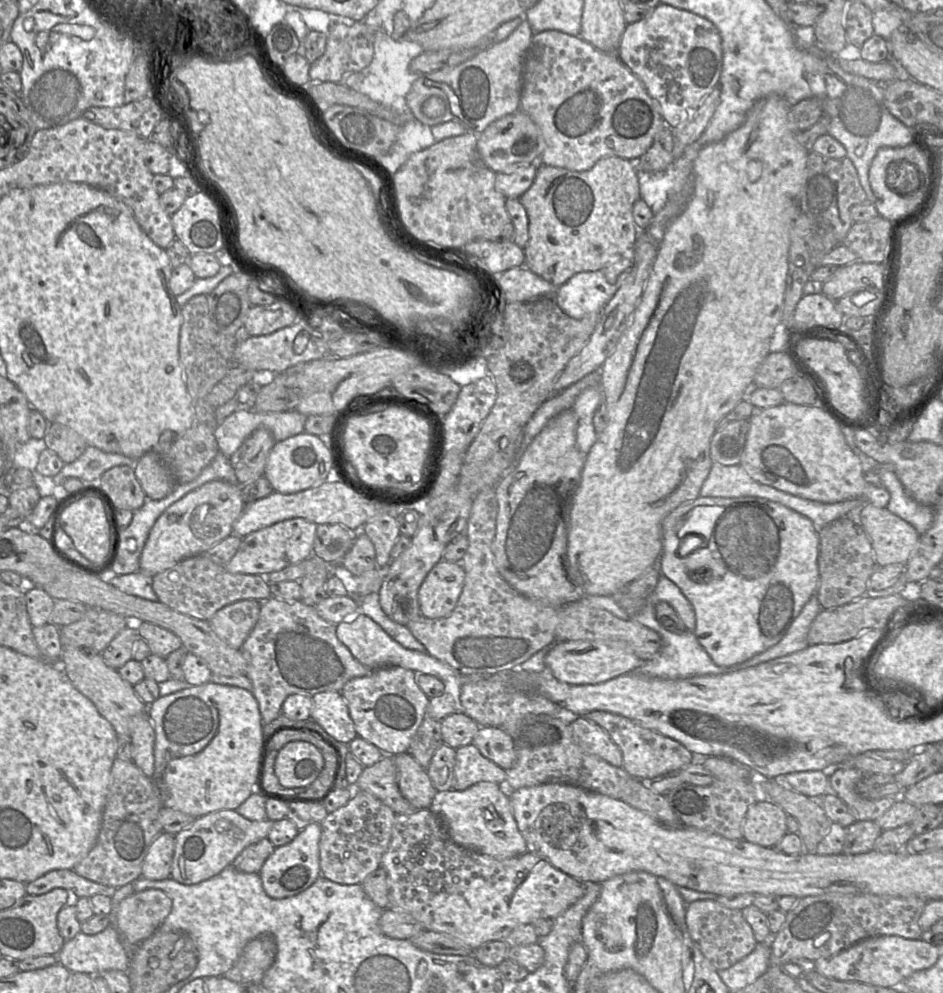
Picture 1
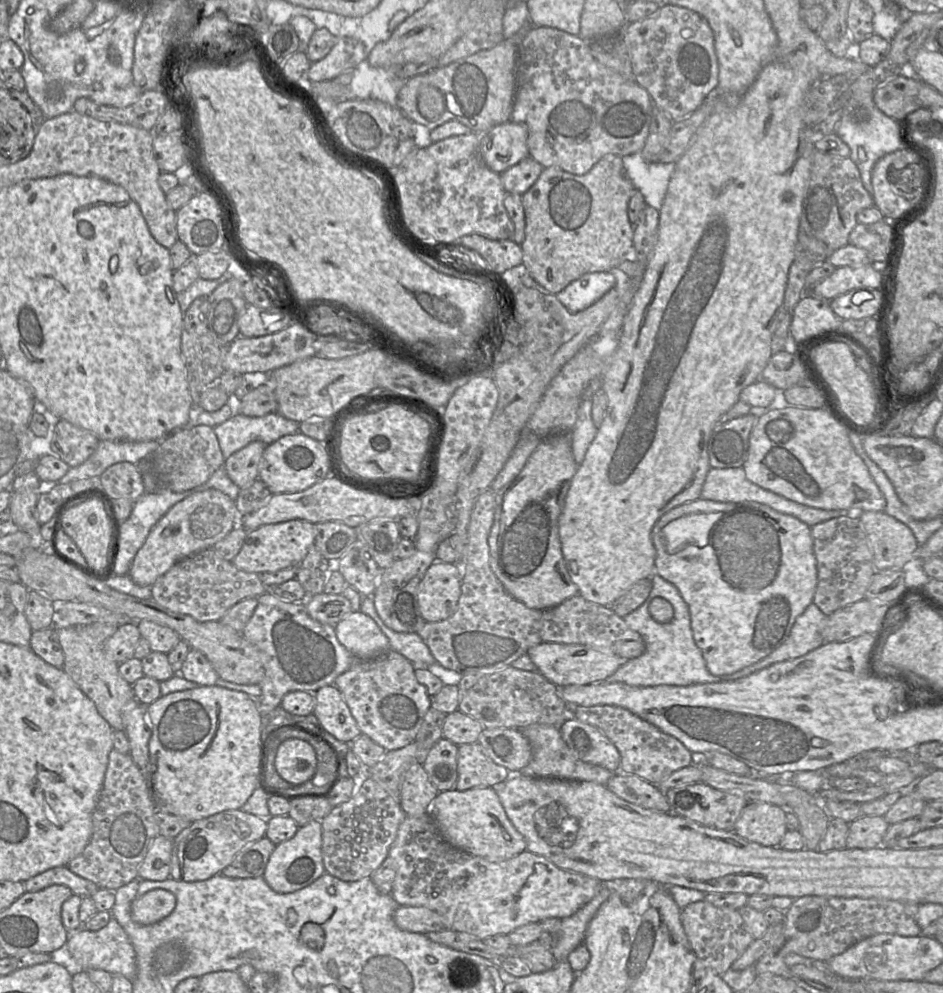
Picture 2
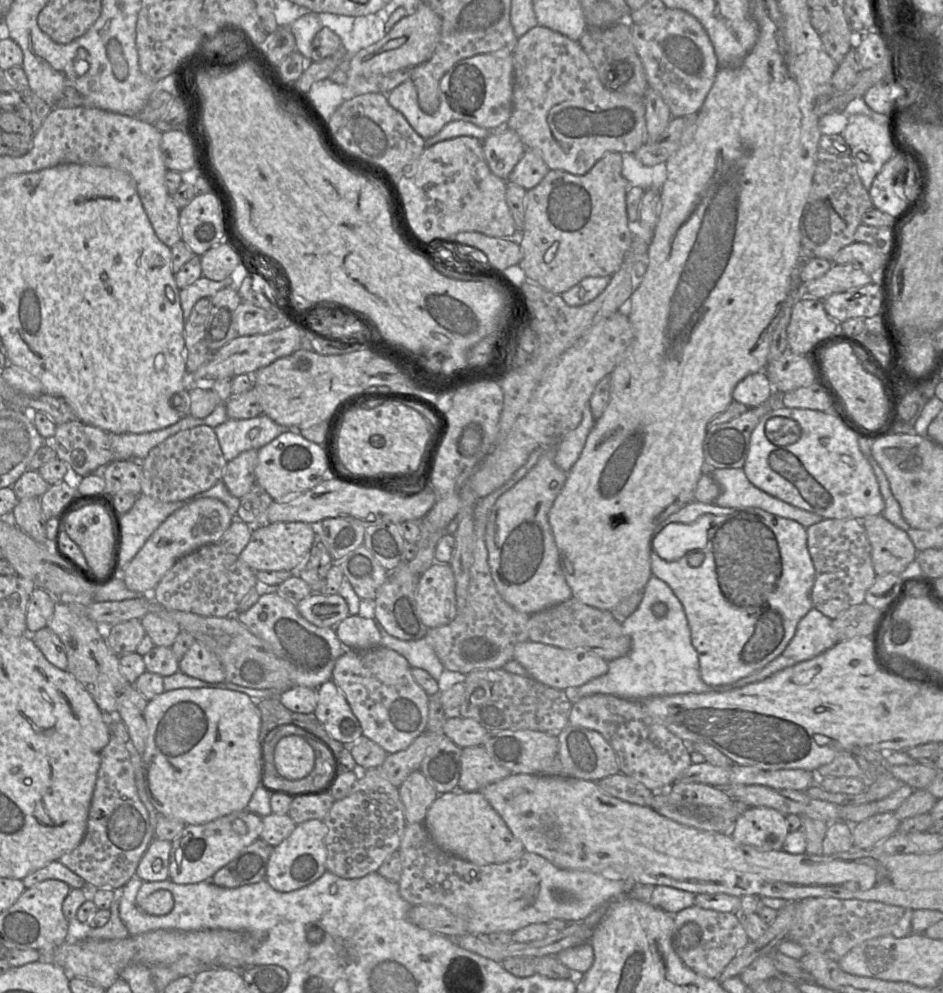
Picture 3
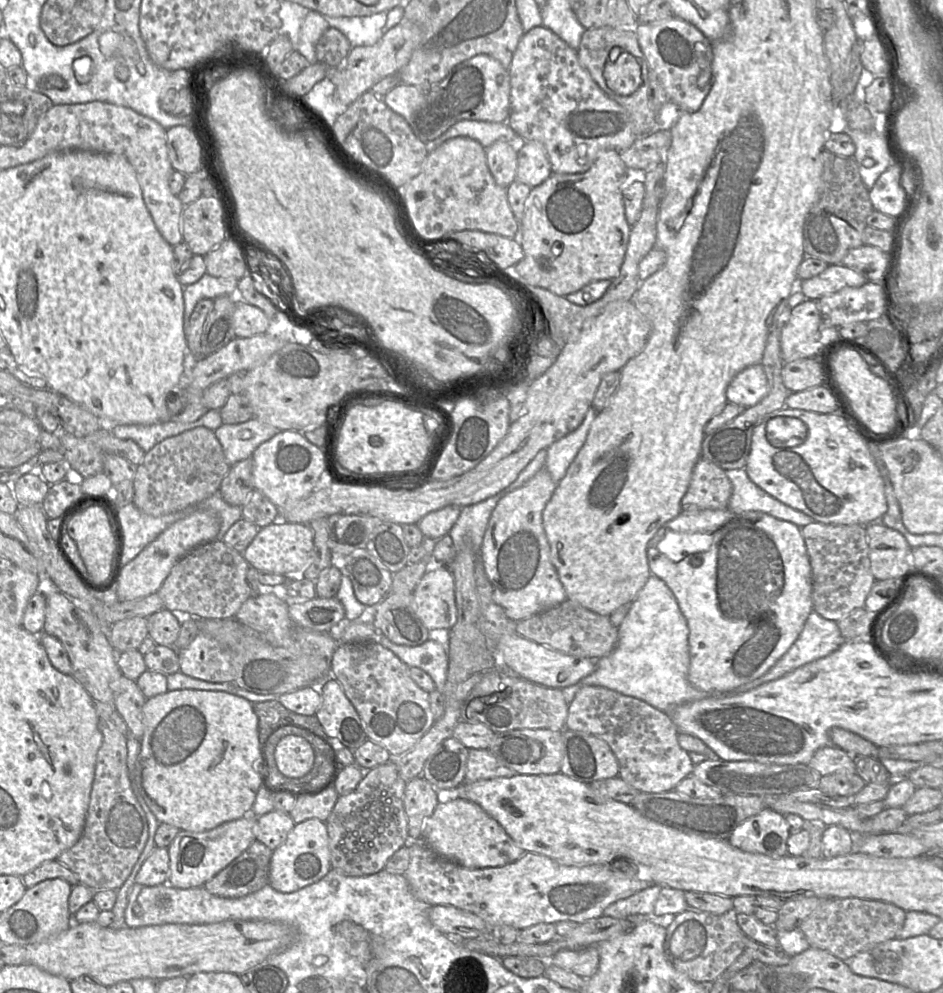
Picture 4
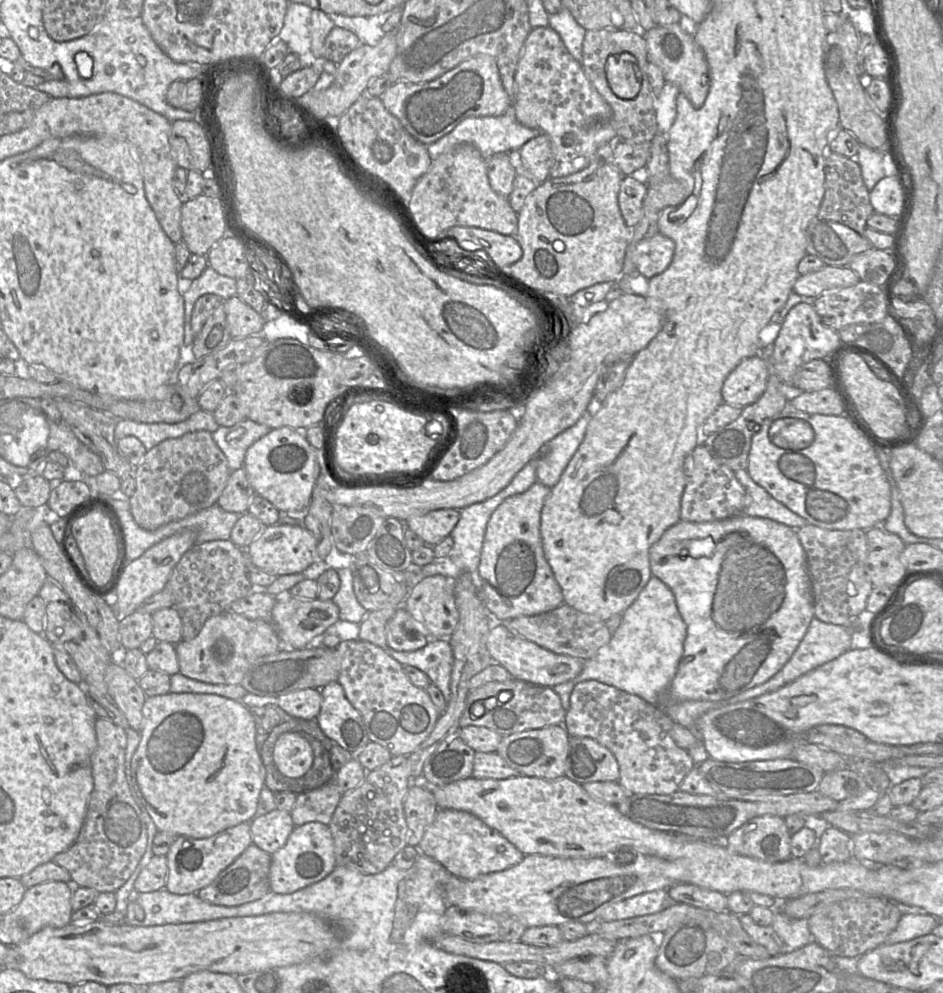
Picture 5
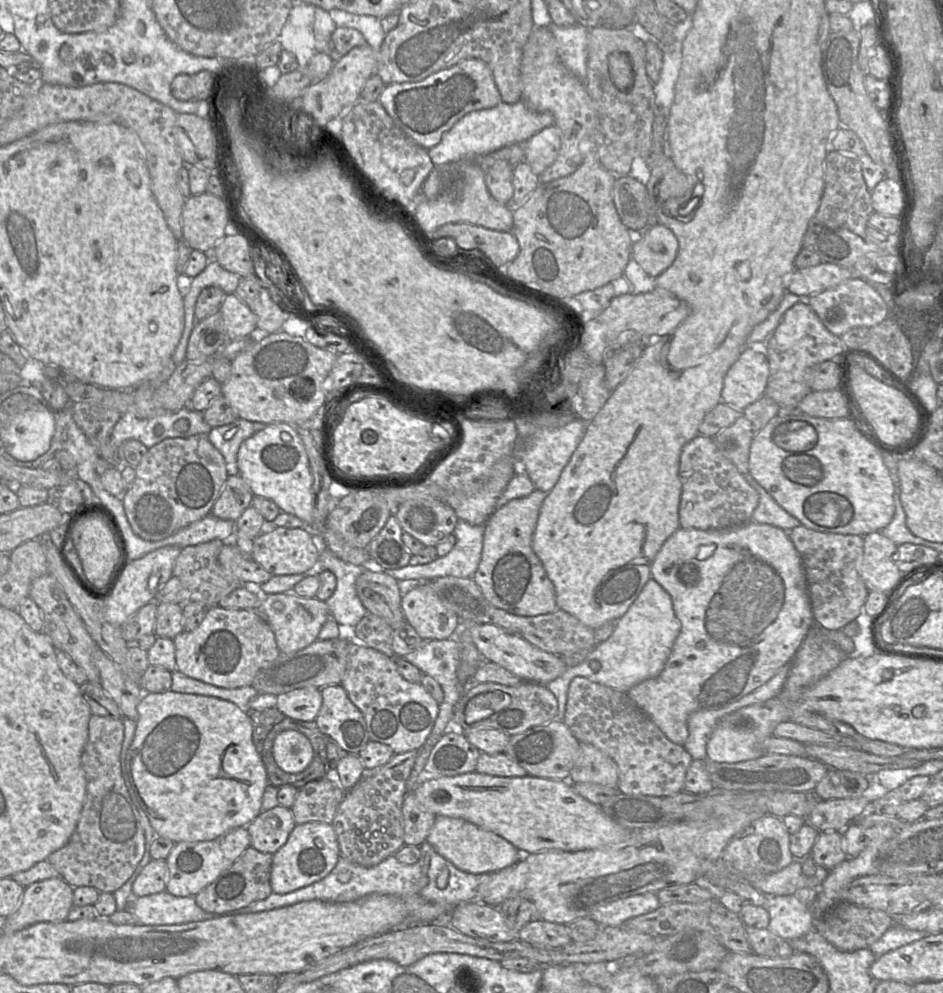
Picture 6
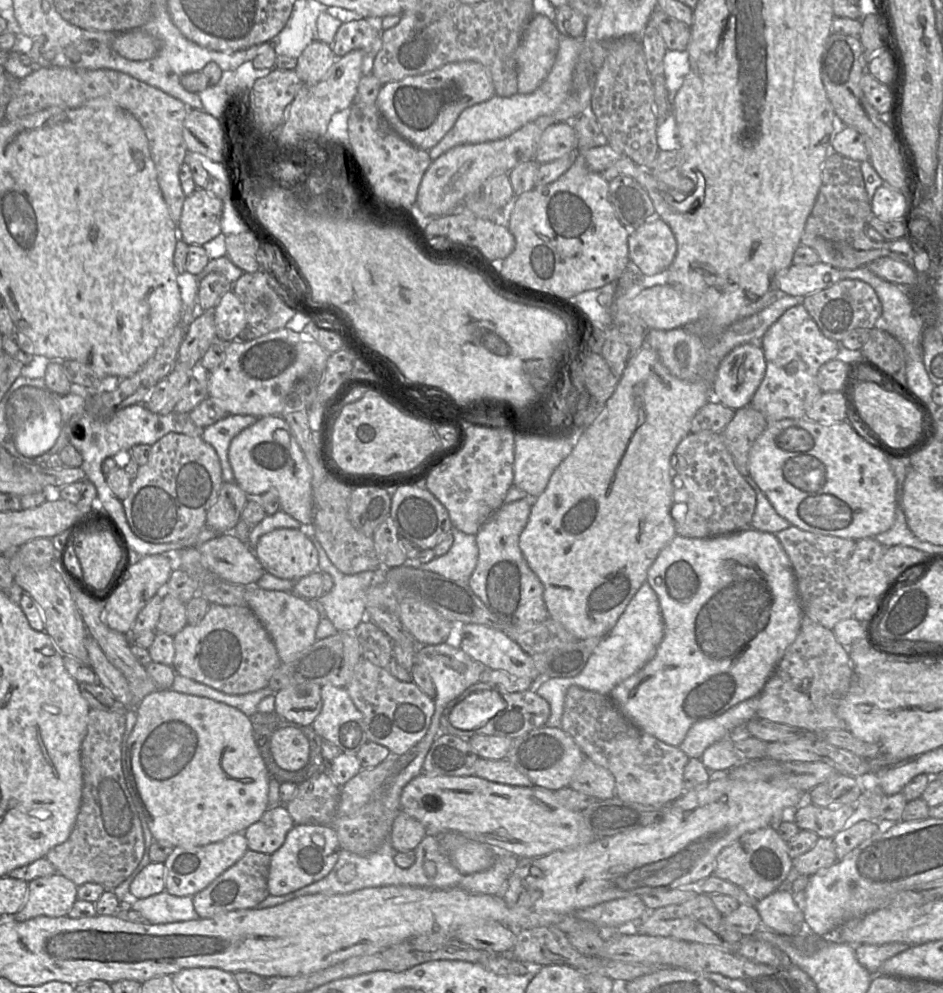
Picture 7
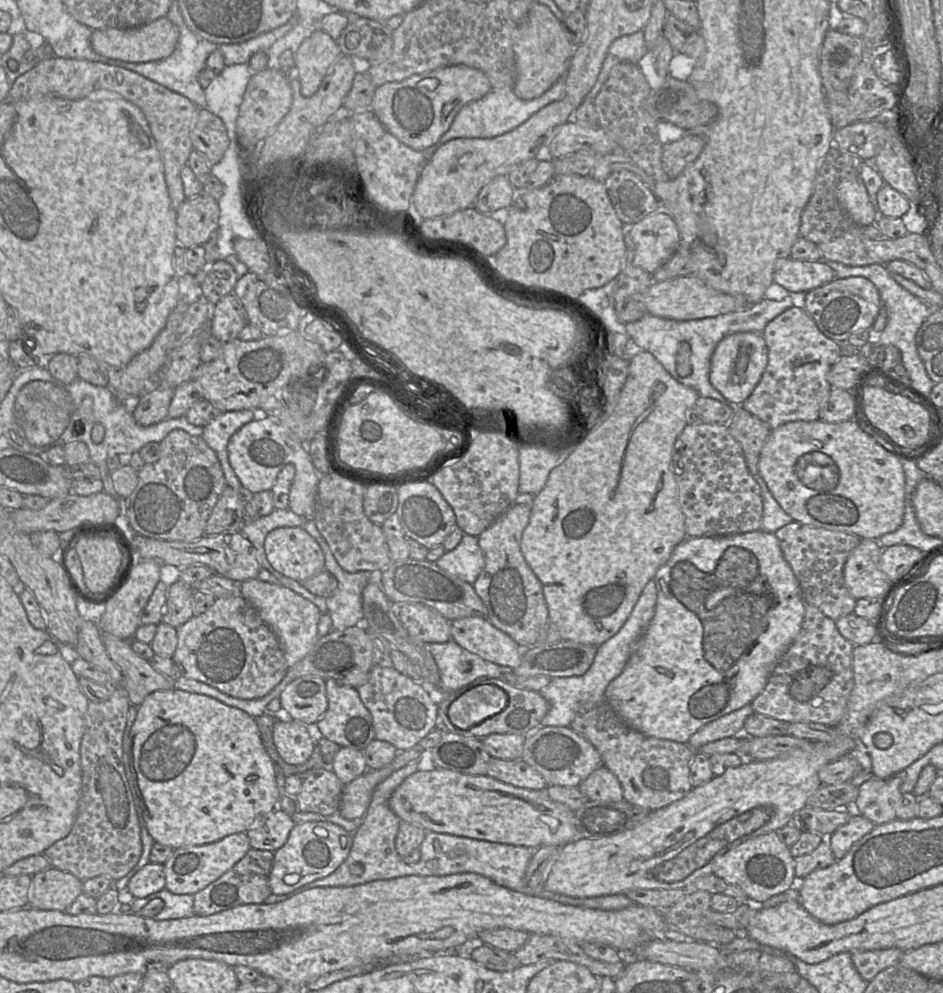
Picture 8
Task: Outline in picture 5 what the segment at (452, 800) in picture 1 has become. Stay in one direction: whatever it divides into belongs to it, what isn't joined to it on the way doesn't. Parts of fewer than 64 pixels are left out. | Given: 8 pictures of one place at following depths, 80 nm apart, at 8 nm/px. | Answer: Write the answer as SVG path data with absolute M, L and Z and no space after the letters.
M449 809L438 810L417 847L421 853L442 864L453 875L469 880L506 870L519 864L525 857L504 836L478 817L468 812Z

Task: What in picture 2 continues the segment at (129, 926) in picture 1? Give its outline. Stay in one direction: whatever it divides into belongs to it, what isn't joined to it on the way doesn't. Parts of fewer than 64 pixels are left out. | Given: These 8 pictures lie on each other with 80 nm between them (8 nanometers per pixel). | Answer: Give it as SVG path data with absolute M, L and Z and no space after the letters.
M153 889L133 901L131 917L139 924L149 925L169 916L175 906L173 893L166 889Z

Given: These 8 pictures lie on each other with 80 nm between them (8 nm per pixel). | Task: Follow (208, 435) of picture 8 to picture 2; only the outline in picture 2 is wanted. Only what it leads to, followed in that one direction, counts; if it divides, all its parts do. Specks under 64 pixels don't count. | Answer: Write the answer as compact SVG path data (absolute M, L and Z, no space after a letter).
M235 412L228 420L215 426L224 459L253 441L269 445L284 435L299 431L300 422L287 419L277 412L261 417L249 417Z

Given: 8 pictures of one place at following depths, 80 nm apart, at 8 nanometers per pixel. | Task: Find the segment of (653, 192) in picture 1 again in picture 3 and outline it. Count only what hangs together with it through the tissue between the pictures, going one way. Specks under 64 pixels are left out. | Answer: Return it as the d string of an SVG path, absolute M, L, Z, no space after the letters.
M622 153L622 175L630 187L661 189L667 177L666 163L645 166L634 153Z

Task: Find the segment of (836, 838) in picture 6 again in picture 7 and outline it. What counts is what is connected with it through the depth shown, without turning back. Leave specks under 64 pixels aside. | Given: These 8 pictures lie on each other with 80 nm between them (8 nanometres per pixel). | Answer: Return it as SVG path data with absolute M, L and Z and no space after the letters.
M819 837L810 850L793 859L793 870L797 874L811 876L837 860L833 839Z

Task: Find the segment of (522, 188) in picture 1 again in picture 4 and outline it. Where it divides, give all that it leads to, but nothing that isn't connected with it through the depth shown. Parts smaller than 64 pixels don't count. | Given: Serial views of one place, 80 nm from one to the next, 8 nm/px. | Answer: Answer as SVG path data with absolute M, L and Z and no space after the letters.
M522 141L517 145L518 167L516 180L534 188L552 174L548 153L537 141Z

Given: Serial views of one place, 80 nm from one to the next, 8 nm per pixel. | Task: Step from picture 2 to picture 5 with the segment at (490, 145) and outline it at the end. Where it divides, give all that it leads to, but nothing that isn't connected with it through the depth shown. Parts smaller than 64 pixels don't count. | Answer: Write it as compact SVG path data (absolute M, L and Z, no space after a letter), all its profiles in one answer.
M510 153L497 154L487 160L490 186L501 196L510 196L514 179L519 172L516 159Z

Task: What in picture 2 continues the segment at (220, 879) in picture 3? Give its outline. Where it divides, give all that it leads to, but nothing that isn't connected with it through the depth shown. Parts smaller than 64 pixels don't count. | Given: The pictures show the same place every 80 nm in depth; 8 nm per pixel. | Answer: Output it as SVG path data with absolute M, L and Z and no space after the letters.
M265 836L246 845L236 854L233 861L223 869L221 874L229 878L239 879L263 876L275 846Z

